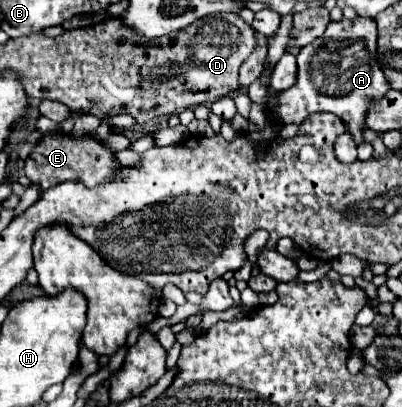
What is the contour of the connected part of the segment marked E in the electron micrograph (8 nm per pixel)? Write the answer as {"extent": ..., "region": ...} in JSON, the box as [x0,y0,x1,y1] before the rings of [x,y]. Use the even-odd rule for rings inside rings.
{"extent":[24,132,122,192],"region":[[[64,132],[44,134],[38,146],[26,158],[26,166],[24,166],[24,172],[28,180],[32,182],[32,186],[40,186],[42,192],[66,180],[78,180],[84,186],[94,188],[104,182],[112,182],[120,178],[120,170],[122,166],[114,158],[114,152],[108,150],[100,140],[90,136],[78,136],[78,140],[74,140],[74,136]]]}

